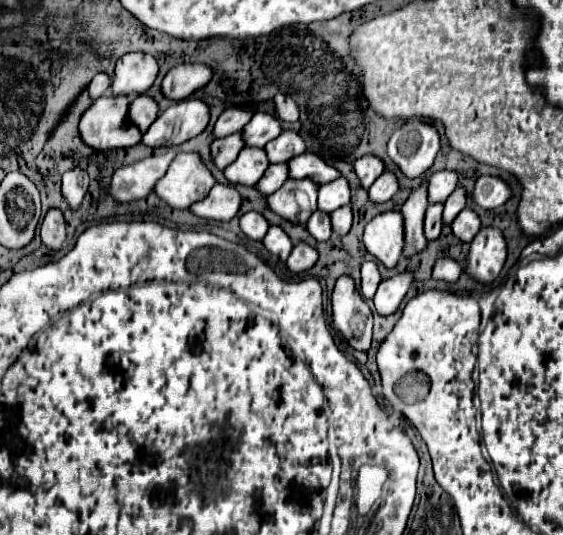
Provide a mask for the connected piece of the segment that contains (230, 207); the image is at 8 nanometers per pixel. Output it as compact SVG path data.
M216 184L210 194L204 200L194 202L188 210L204 220L218 220L226 222L232 220L238 214L240 208L240 194L234 190L234 186L226 184Z

